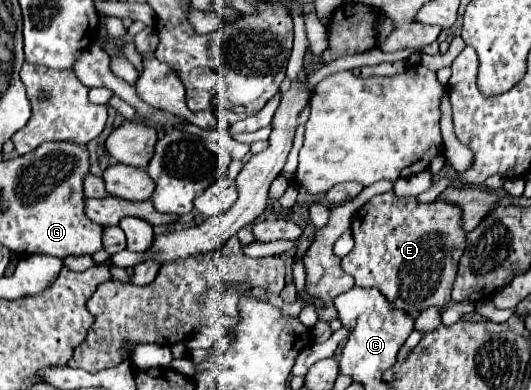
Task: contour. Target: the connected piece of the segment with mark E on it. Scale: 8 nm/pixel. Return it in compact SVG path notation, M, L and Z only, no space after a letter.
M391 191L375 195L351 219L355 239L353 251L341 259L341 269L355 279L359 287L377 287L393 307L405 311L413 319L429 307L445 307L451 299L451 287L457 277L457 261L465 249L465 231L461 231L461 211L445 201L417 203L415 197L397 199Z

